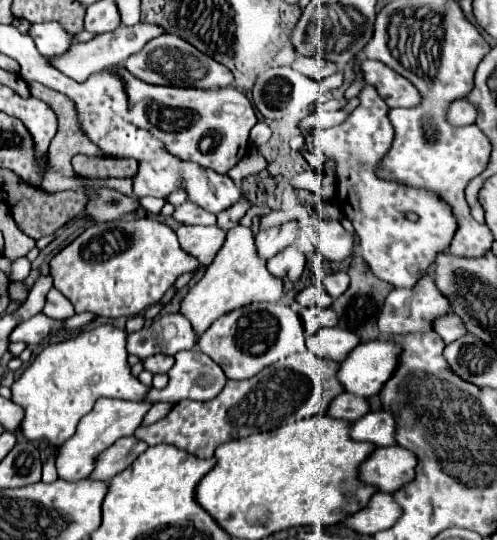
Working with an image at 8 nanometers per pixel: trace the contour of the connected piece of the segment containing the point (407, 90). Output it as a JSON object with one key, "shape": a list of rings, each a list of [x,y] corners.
{"shape":[[[364,60],[362,74],[390,108],[414,108],[422,102],[422,94],[418,94],[416,86],[378,60]]]}

